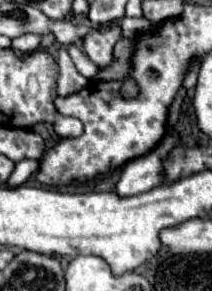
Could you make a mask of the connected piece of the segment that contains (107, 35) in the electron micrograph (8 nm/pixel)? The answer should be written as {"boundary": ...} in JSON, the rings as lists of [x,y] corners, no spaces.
{"boundary":[[[110,23],[106,27],[106,31],[100,31],[98,27],[92,27],[92,31],[88,31],[88,35],[84,35],[82,47],[84,47],[86,55],[98,67],[106,67],[112,61],[112,47],[120,39],[122,39],[120,25],[118,23]]]}

